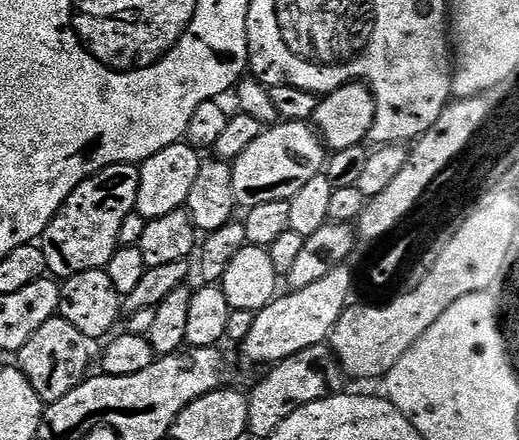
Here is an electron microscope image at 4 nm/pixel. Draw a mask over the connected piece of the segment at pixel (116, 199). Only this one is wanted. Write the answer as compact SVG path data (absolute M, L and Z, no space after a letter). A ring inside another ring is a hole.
M115 163L84 179L41 235L49 274L65 281L76 274L107 268L120 247L122 223L135 210L140 184L139 166L132 163Z

